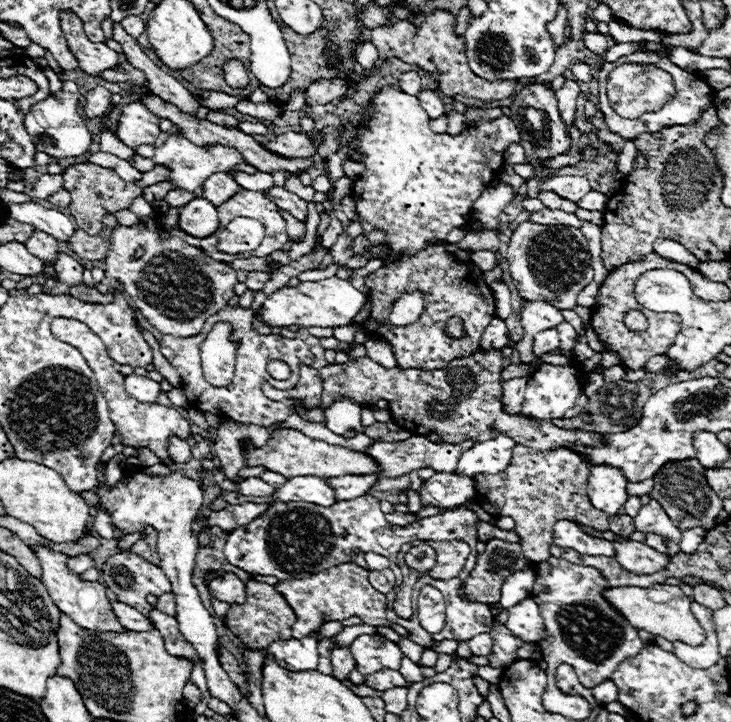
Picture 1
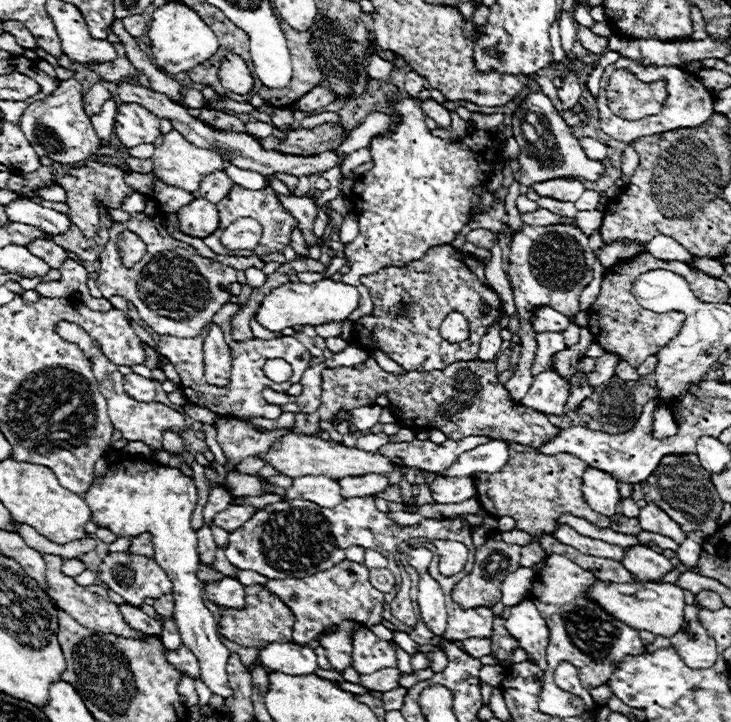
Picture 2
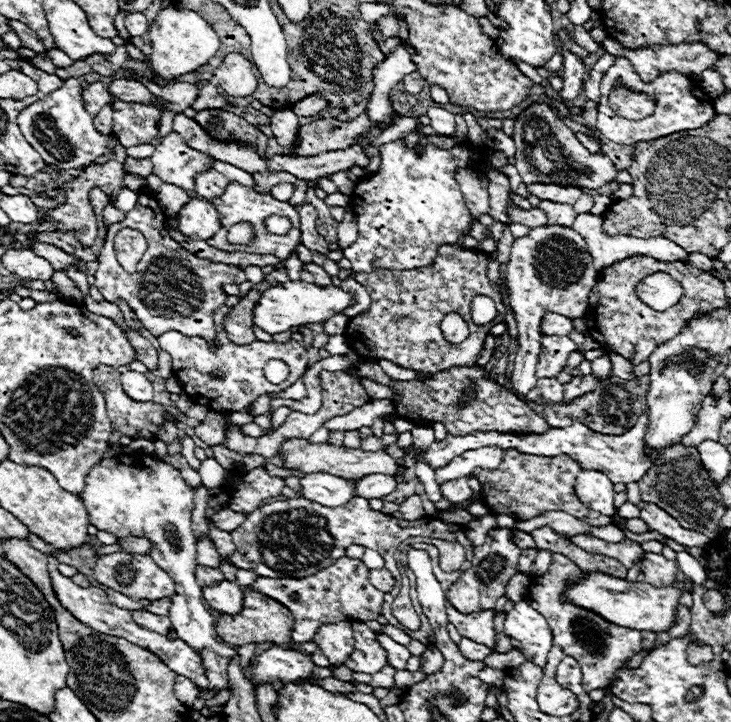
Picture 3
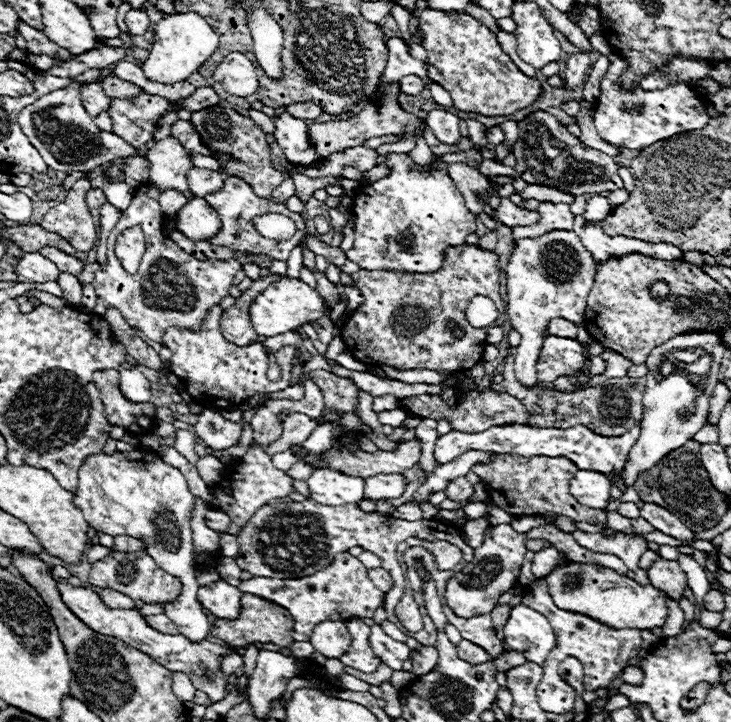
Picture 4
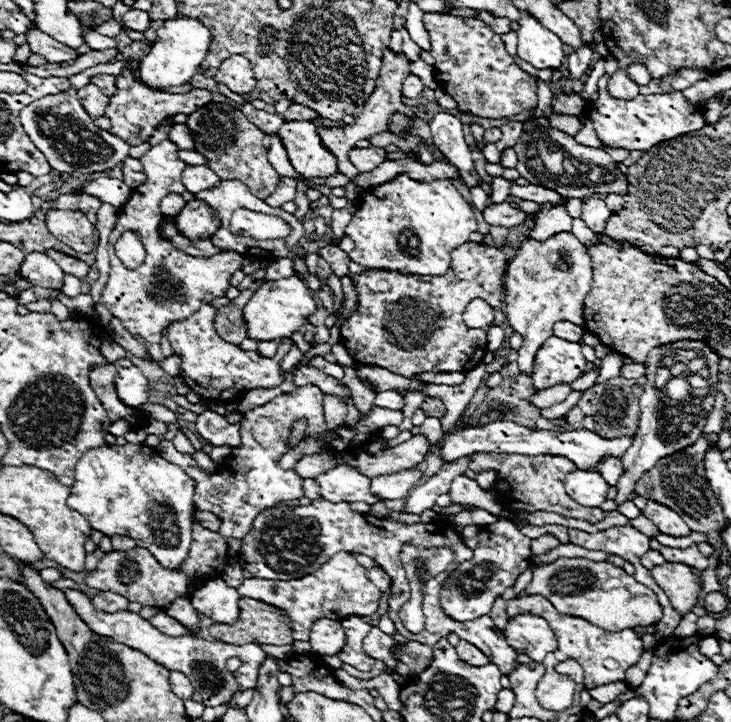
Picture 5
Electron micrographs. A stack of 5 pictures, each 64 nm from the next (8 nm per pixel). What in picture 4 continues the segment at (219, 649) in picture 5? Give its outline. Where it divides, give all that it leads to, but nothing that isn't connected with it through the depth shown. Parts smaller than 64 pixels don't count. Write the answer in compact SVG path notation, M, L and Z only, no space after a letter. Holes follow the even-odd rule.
M60 580L58 588L60 588L64 604L68 604L68 608L72 608L72 612L76 612L76 616L80 616L80 620L84 620L84 624L88 624L94 632L100 632L104 636L112 636L112 638L124 640L128 646L138 648L140 652L152 656L164 668L168 668L172 672L184 672L192 680L192 684L208 696L210 702L220 702L220 700L226 698L226 694L228 694L226 692L228 676L222 672L220 666L222 666L222 660L230 654L232 646L228 646L228 644L220 646L220 644L212 644L208 640L190 642L182 634L178 634L178 636L162 634L162 632L150 628L146 624L146 620L140 616L138 610L124 610L124 608L112 610L112 608L108 608L108 606L104 606L100 602L96 592L92 592L88 588L70 586L70 584L66 584L66 580ZM254 644L250 646L242 646L242 648L234 648L242 658L244 658L244 676L250 678L252 672L254 672L254 666L256 666L256 658L258 658L258 648Z

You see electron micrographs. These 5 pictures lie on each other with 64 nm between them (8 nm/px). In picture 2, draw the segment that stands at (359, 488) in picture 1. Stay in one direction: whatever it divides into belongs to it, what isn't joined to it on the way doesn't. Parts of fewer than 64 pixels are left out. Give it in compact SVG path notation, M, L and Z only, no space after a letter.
M366 474L366 476L346 476L340 480L342 492L346 498L354 496L376 496L378 492L386 492L390 482L382 474Z

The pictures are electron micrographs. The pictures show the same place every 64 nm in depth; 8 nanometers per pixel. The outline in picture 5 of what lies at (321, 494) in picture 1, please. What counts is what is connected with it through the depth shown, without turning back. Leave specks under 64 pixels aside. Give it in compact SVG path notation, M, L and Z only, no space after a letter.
M338 464L334 470L314 478L320 486L320 494L324 500L332 502L366 502L376 504L382 498L370 492L370 478Z

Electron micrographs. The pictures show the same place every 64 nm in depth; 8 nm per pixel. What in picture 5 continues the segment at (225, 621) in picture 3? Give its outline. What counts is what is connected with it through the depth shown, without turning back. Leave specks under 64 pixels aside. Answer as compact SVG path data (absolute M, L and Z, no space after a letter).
M240 598L240 616L236 624L212 624L210 634L226 644L286 646L294 642L292 628L284 614L272 612L270 604L248 598Z

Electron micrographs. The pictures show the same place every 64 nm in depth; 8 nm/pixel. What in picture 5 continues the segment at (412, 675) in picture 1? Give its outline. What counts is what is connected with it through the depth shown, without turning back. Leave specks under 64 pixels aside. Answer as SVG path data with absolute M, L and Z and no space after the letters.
M372 626L370 634L364 638L364 652L372 654L376 660L384 660L390 668L394 668L396 660L390 654L390 646L394 646L394 640L388 634L380 632L376 626Z

